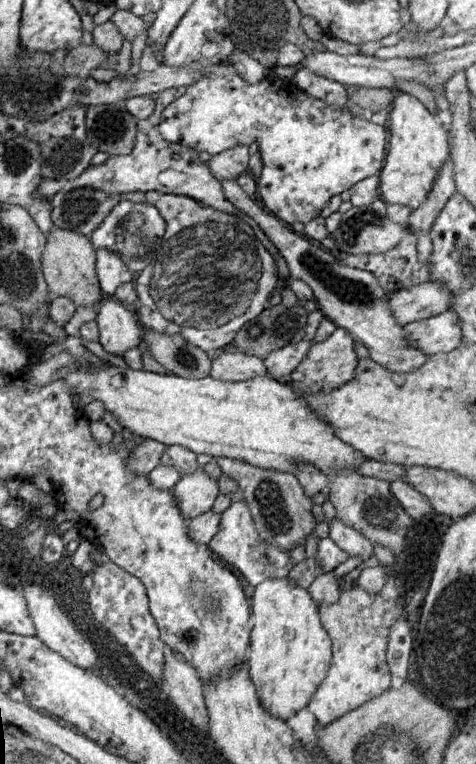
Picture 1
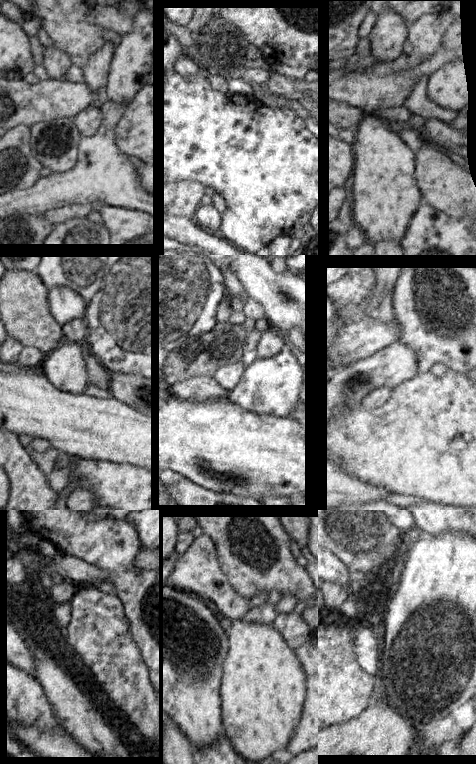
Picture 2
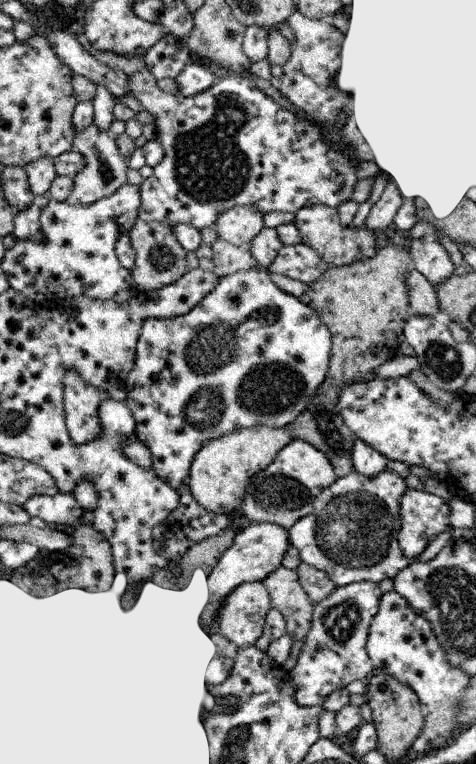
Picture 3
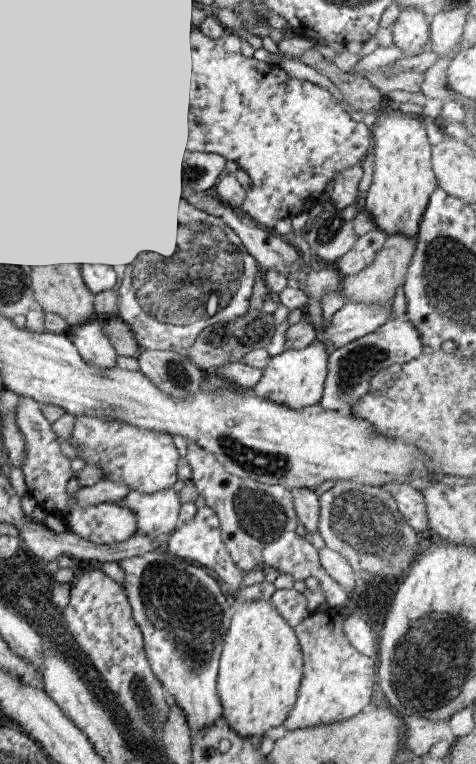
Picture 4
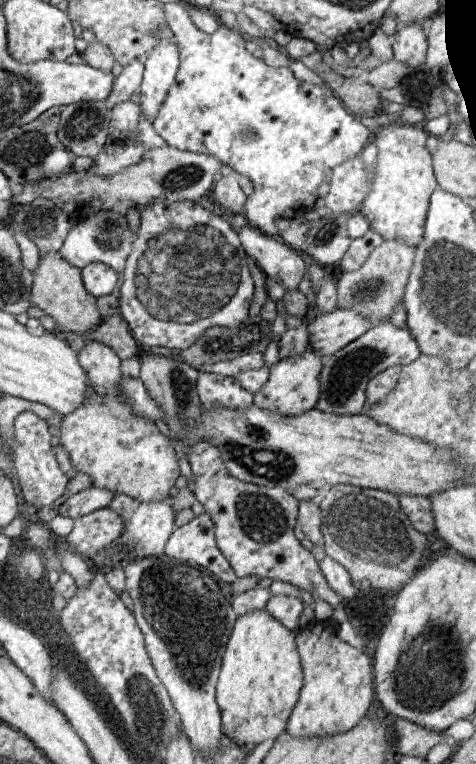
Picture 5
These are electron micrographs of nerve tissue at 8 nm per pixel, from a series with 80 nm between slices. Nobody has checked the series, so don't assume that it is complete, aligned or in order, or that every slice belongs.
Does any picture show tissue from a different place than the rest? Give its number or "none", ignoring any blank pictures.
3

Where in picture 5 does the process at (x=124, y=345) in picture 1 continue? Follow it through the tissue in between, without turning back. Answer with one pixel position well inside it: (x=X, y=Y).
(x=121, y=451)

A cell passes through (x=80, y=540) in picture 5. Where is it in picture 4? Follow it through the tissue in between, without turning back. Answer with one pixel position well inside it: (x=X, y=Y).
(x=46, y=471)

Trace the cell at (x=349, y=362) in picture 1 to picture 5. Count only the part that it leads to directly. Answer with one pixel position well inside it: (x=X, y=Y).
(x=293, y=388)

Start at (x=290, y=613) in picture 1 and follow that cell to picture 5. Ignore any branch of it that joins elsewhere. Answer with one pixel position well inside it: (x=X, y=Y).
(x=261, y=678)

